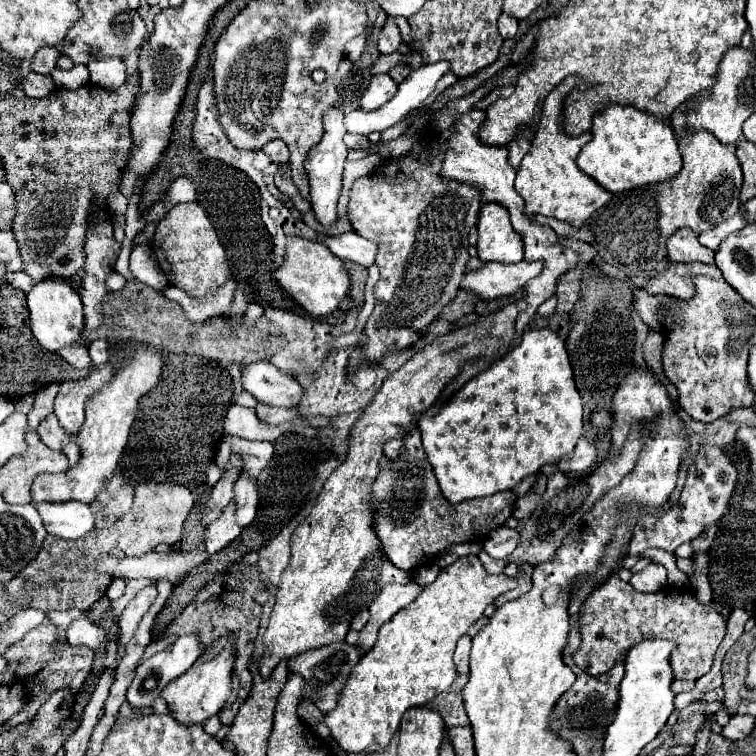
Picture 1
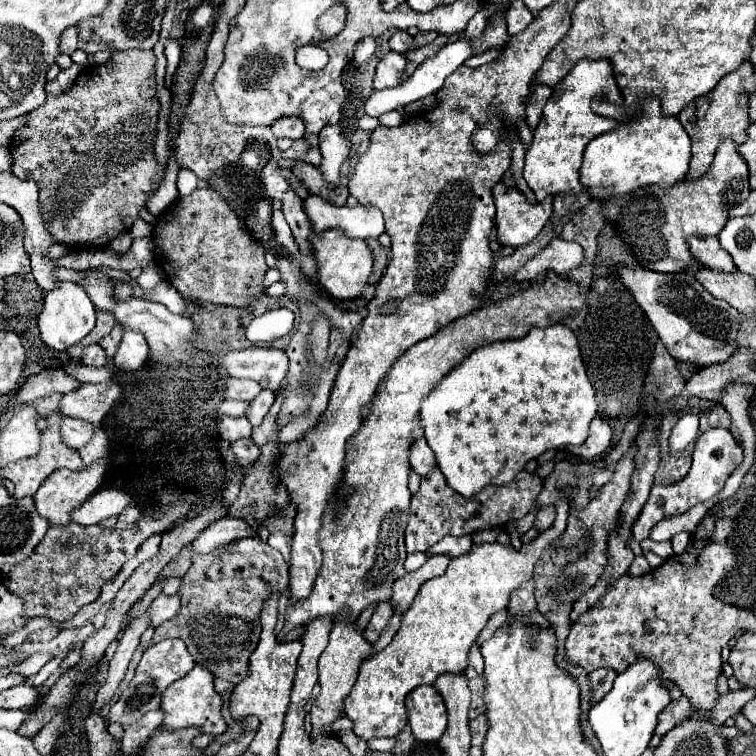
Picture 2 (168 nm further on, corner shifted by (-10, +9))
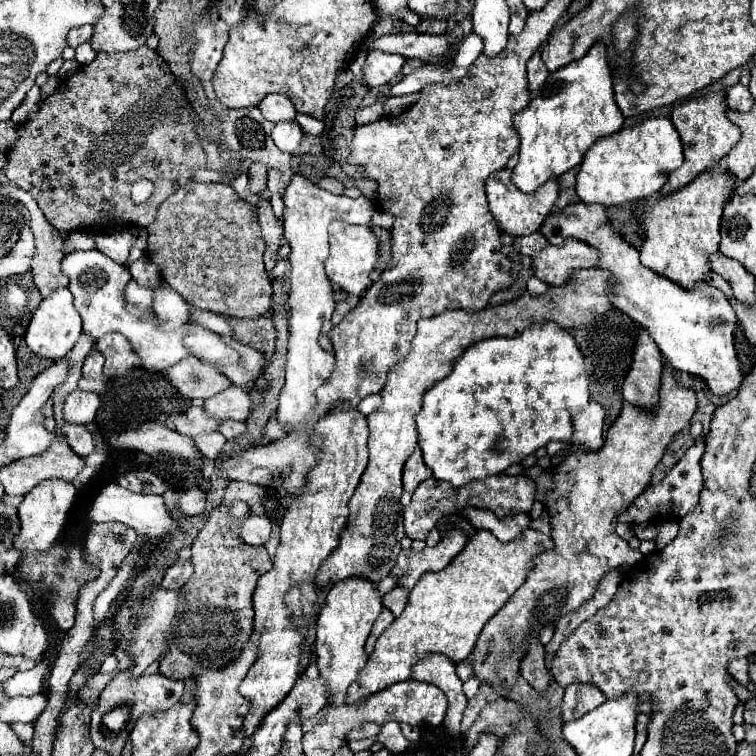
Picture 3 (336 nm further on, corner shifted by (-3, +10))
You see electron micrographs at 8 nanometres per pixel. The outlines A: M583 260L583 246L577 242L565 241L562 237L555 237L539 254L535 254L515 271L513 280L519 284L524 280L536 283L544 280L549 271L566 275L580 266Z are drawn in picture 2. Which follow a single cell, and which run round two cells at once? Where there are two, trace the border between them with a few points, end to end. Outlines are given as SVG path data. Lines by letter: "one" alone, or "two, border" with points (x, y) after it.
A: one

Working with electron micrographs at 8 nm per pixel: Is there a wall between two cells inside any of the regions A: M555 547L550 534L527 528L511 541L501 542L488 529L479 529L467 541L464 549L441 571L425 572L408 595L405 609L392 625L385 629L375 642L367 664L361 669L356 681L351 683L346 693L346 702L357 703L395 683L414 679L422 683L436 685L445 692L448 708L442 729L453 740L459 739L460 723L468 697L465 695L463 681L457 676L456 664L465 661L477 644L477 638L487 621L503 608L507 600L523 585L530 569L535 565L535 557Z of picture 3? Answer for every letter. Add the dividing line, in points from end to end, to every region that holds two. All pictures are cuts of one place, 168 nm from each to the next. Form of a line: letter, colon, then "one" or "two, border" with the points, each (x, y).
A: two, border (456, 663), (441, 653), (431, 652), (422, 657), (410, 669), (411, 677)

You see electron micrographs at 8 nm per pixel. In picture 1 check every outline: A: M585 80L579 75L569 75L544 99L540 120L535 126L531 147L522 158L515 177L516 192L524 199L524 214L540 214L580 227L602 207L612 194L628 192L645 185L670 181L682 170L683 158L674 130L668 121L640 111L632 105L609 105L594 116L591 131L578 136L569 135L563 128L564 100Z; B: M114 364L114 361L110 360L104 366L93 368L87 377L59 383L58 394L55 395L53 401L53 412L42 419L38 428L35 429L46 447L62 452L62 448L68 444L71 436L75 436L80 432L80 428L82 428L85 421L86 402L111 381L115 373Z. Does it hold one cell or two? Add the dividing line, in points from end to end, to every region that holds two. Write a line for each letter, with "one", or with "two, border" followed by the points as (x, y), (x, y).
A: two, border (591, 131), (590, 140), (577, 153), (576, 164), (585, 174), (591, 176), (611, 194)
B: two, border (53, 412), (59, 424), (71, 435)

